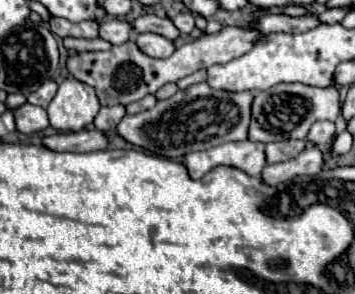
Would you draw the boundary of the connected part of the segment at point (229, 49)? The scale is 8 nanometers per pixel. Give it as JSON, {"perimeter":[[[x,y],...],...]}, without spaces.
{"perimeter":[[[223,28],[217,34],[197,38],[181,48],[177,48],[169,58],[159,60],[143,54],[135,42],[117,44],[107,52],[77,52],[67,58],[67,70],[79,82],[85,82],[97,90],[97,98],[101,106],[115,106],[115,104],[131,104],[141,100],[147,94],[155,94],[163,84],[177,82],[199,68],[209,68],[213,64],[229,62],[245,52],[251,50],[253,42],[259,40],[261,34],[249,28]]]}

